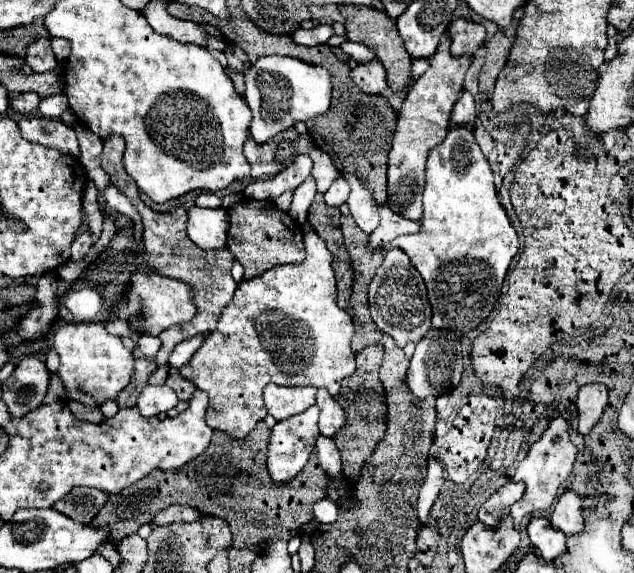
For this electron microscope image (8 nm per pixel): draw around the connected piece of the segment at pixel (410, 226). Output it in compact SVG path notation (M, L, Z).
M384 205L384 207L380 207L380 225L368 235L366 249L378 251L386 243L390 243L392 239L396 239L400 235L412 235L412 233L418 233L418 231L420 231L420 223L404 219Z

